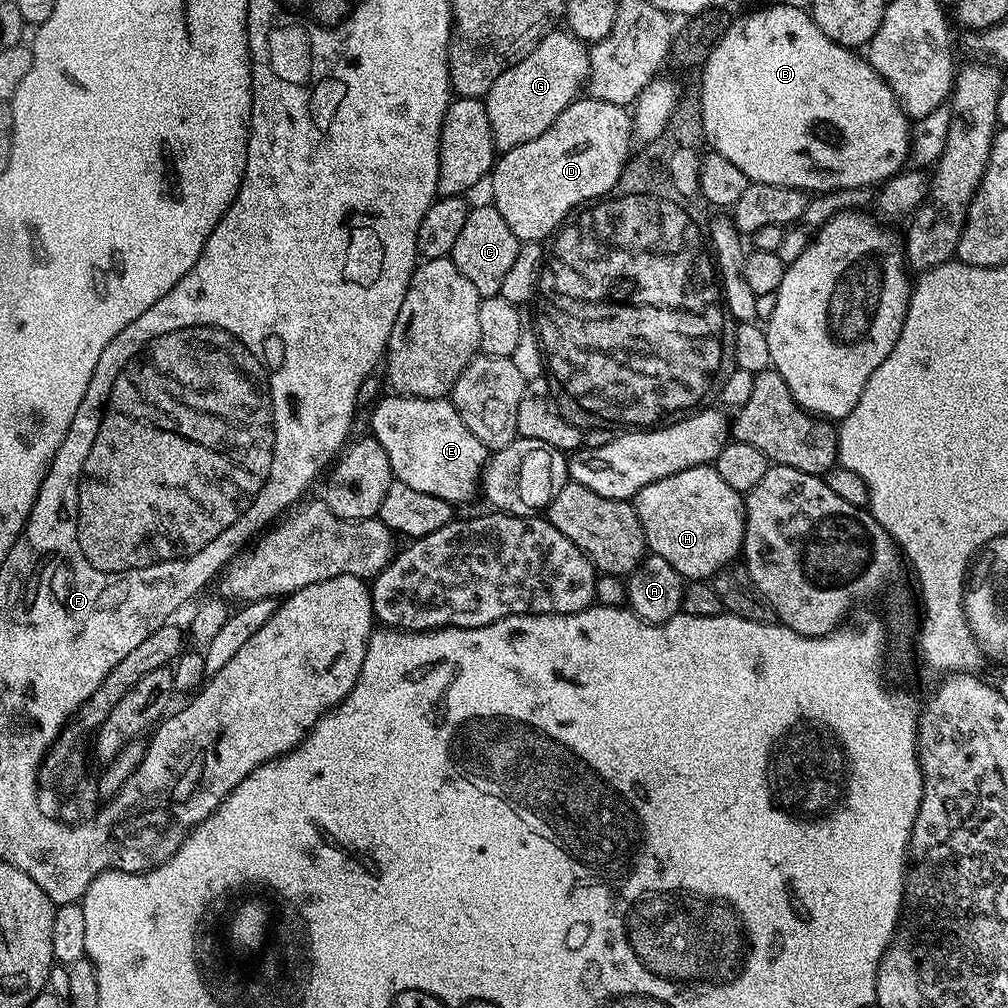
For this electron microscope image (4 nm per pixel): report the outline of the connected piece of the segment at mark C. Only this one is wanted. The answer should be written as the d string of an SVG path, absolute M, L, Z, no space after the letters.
M485 202L481 208L473 207L466 218L466 226L462 226L462 234L458 234L458 242L454 242L454 250L450 259L478 290L481 298L500 295L502 278L510 271L514 258L518 258L521 241L506 226L506 218L498 214L498 210L491 203Z

